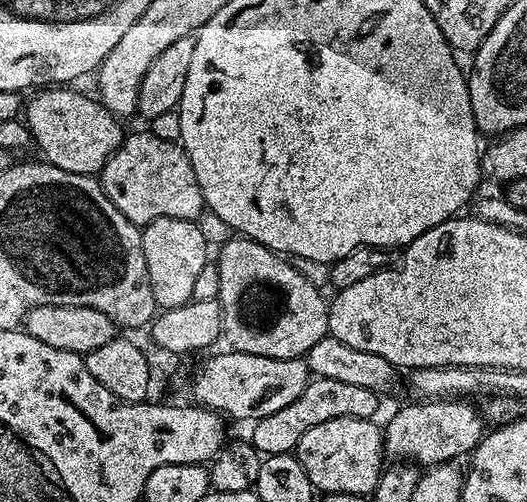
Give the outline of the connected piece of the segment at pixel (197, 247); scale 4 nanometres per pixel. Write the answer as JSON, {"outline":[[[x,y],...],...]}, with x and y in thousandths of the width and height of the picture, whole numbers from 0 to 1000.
{"outline":[[[306,434],[268,452],[268,460],[273,526],[281,526],[281,558],[288,566],[294,612],[323,618],[366,596],[366,566],[395,518],[395,488],[374,440]]]}

